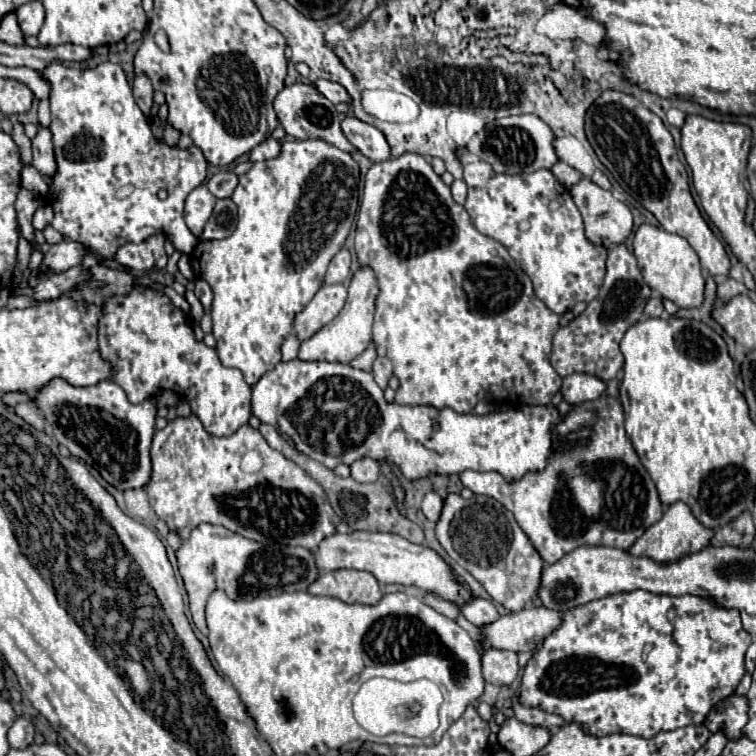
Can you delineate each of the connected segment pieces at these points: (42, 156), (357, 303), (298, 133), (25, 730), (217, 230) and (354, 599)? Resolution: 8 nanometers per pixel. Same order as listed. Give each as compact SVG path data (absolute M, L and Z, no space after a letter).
M39 128L37 136L33 138L33 166L43 176L53 176L55 172L55 158L53 158L53 144L51 144L51 132L49 128Z
M359 266L353 274L353 280L349 284L349 298L345 302L345 308L337 314L333 322L329 322L325 328L321 328L317 334L313 334L309 340L301 342L299 348L299 360L315 362L315 360L327 360L327 362L351 362L355 356L359 356L371 342L371 326L373 326L373 314L375 314L375 300L377 300L377 278L373 274L371 266Z
M311 84L285 86L275 98L275 112L277 112L277 118L279 118L281 126L283 126L283 130L289 136L299 138L299 140L321 138L321 140L337 146L339 150L355 152L355 148L349 144L349 140L341 132L341 120L339 120L339 114L335 110L335 106L325 96L321 96Z
M17 718L13 726L9 728L7 738L9 738L11 748L27 748L29 744L33 744L33 734L35 734L33 724L25 718Z
M231 198L217 200L211 218L205 224L205 230L201 232L199 240L219 240L233 234L237 226L237 206L231 202Z
M335 570L321 574L311 586L309 594L339 598L345 604L365 604L375 606L383 592L379 582L369 572L359 570Z

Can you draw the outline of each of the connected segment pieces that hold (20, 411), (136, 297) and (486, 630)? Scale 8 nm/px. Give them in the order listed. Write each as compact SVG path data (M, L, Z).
M17 404L15 406L15 414L19 418L23 418L27 424L31 424L35 430L43 430L43 418L39 416L39 410L35 408L35 404Z
M135 288L127 296L109 298L103 304L103 318L99 322L99 350L101 356L113 364L113 380L127 392L133 404L143 402L145 398L153 398L161 390L173 390L189 402L193 414L197 414L205 430L213 436L231 436L249 420L251 388L247 388L241 372L235 368L225 368L213 348L207 348L203 342L193 338L193 328L187 322L187 314L173 306L167 296Z
M537 604L537 606L527 606L517 614L501 616L497 622L483 626L481 630L485 634L485 646L487 648L513 650L513 652L533 652L533 650L537 650L537 646L541 646L541 642L549 634L553 634L553 630L557 630L557 626L561 626L561 612L545 610L545 606Z

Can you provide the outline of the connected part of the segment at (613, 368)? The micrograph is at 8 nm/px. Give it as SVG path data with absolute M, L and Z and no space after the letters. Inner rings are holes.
M615 244L607 252L607 276L599 296L587 304L587 310L581 316L571 320L565 328L559 328L553 338L551 366L557 370L559 376L585 372L605 382L611 380L623 366L619 342L627 328L641 318L643 308L651 296L651 288L641 276L635 254L625 244Z

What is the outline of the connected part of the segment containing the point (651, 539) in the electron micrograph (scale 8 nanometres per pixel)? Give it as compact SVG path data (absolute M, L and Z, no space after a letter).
M675 502L669 506L669 510L663 514L663 518L659 522L655 522L631 548L629 554L645 554L657 562L675 562L677 558L689 554L689 552L697 552L701 548L705 548L711 538L713 538L715 530L701 526L701 522L697 522L697 518L693 518L693 512L689 510L689 506L685 506L685 502Z

